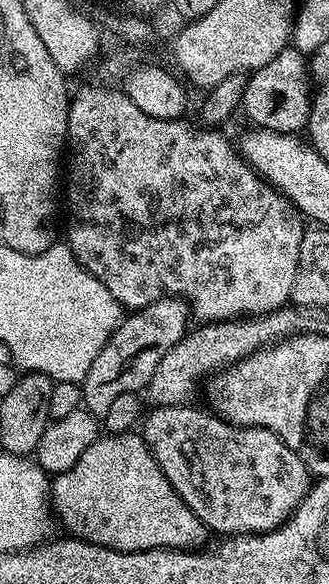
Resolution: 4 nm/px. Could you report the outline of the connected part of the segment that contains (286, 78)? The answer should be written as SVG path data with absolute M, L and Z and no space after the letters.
M286 49L280 51L267 65L263 65L258 71L252 72L245 83L245 92L240 110L245 111L245 115L250 119L254 128L271 130L277 134L297 135L304 132L309 125L309 114L313 108L313 95L311 87L311 76L309 74L309 65L306 56L296 49Z

